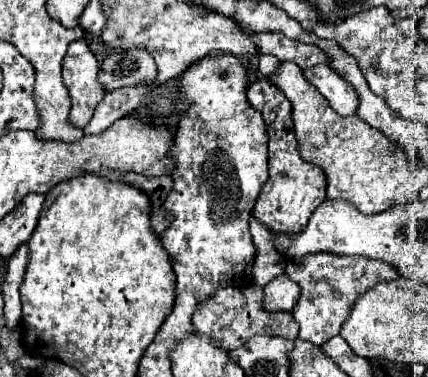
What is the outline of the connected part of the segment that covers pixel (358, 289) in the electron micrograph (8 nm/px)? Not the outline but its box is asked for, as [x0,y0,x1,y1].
[285,252,399,346]

